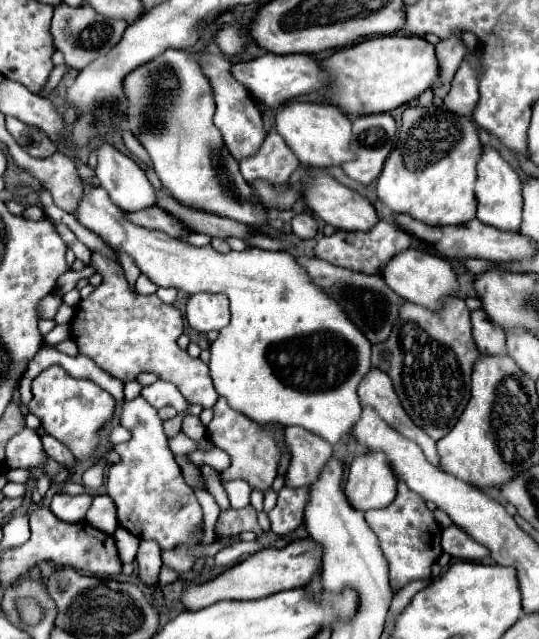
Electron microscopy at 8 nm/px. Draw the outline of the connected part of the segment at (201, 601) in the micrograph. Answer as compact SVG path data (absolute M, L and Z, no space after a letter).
M296 539L284 549L262 549L244 561L236 563L234 567L222 571L214 579L200 583L200 585L188 585L182 591L182 605L186 611L196 611L202 607L208 607L216 601L252 601L252 599L264 599L268 595L276 595L280 591L288 589L300 589L304 587L312 575L320 569L320 547L312 539Z

